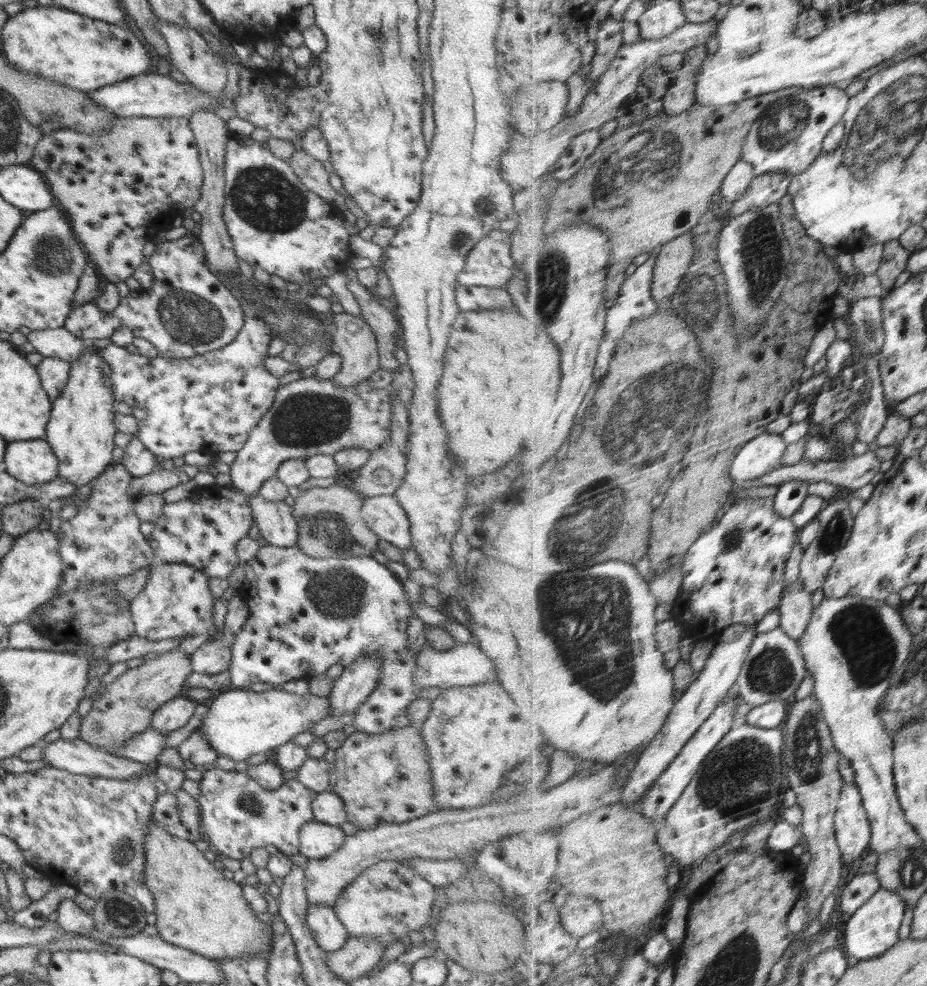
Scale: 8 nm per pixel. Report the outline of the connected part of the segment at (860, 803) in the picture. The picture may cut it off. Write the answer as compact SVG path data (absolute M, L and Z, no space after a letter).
M846 782L837 812L837 839L845 862L859 862L871 850L873 824L861 788Z

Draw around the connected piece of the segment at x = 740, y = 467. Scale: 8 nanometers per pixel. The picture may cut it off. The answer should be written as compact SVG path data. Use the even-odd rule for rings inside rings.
M767 430L740 451L733 464L732 478L744 482L766 476L781 467L788 447L781 434Z

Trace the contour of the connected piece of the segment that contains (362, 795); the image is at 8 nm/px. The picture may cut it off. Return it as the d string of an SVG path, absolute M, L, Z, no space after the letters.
M419 726L380 735L357 731L348 735L335 751L330 788L344 802L347 822L370 829L380 823L400 824L437 810L429 756Z

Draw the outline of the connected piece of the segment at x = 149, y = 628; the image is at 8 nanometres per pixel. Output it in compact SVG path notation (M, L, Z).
M156 561L149 568L148 582L130 602L135 636L152 641L166 640L184 635L216 637L218 629L213 623L215 600L208 588L209 576L187 564Z

